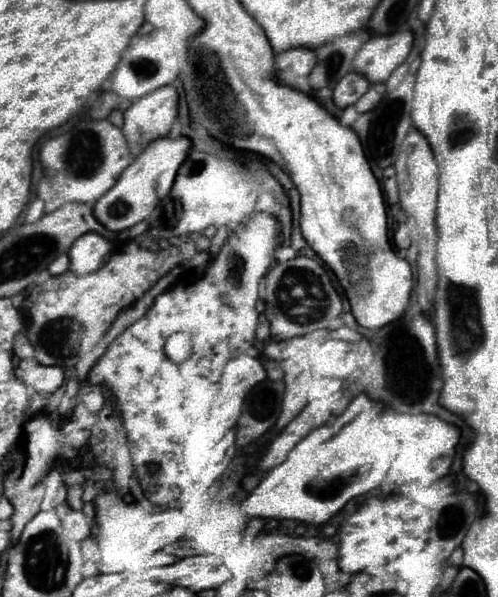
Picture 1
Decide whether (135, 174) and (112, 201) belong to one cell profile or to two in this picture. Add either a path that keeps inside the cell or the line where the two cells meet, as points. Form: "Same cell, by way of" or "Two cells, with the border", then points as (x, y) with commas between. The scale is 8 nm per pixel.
Same cell, by way of (123, 189)

